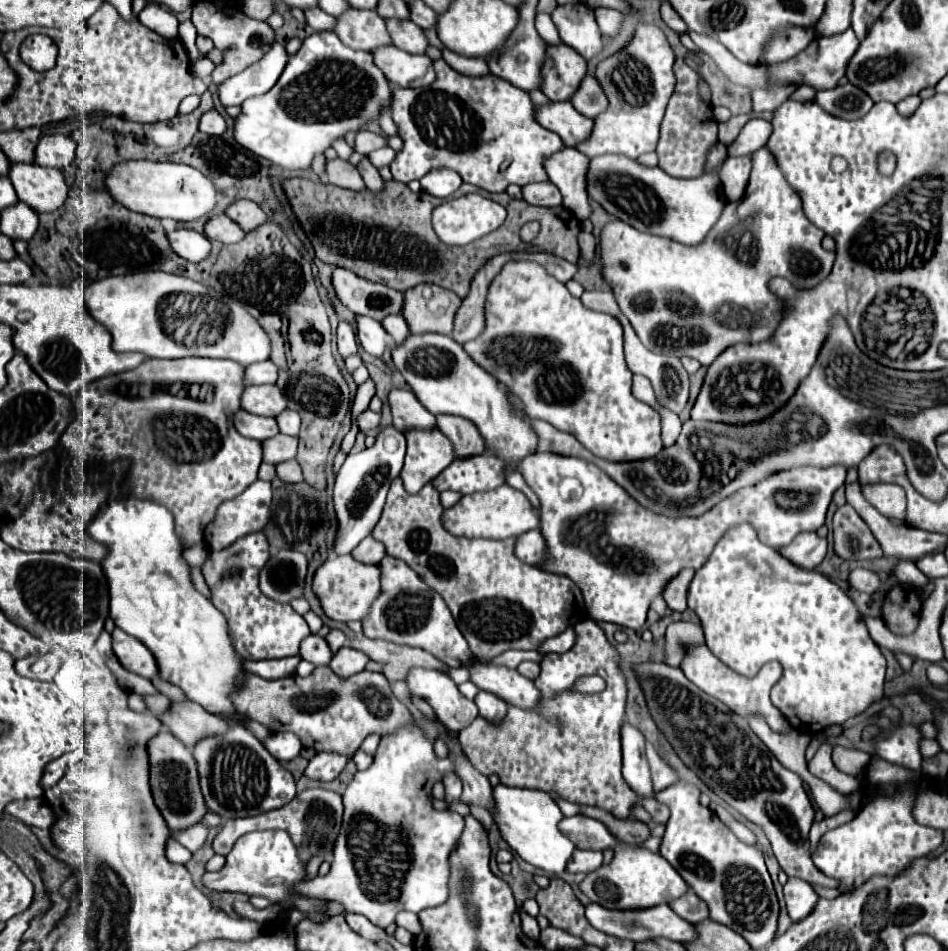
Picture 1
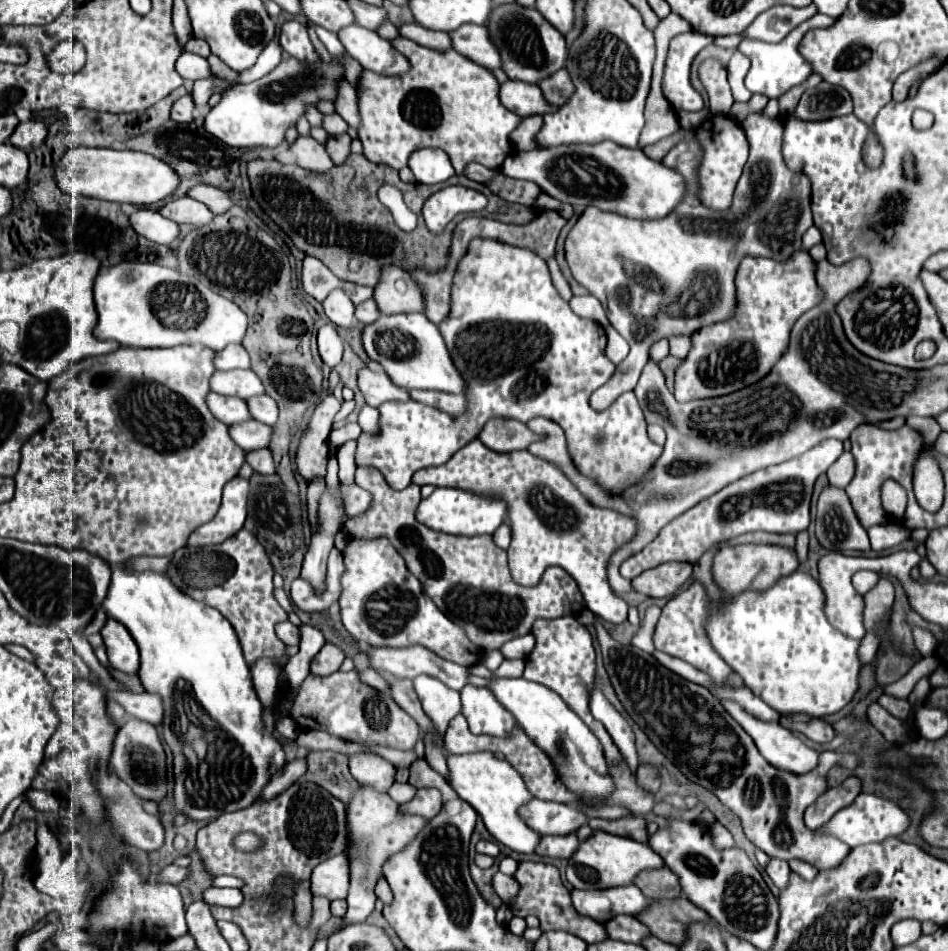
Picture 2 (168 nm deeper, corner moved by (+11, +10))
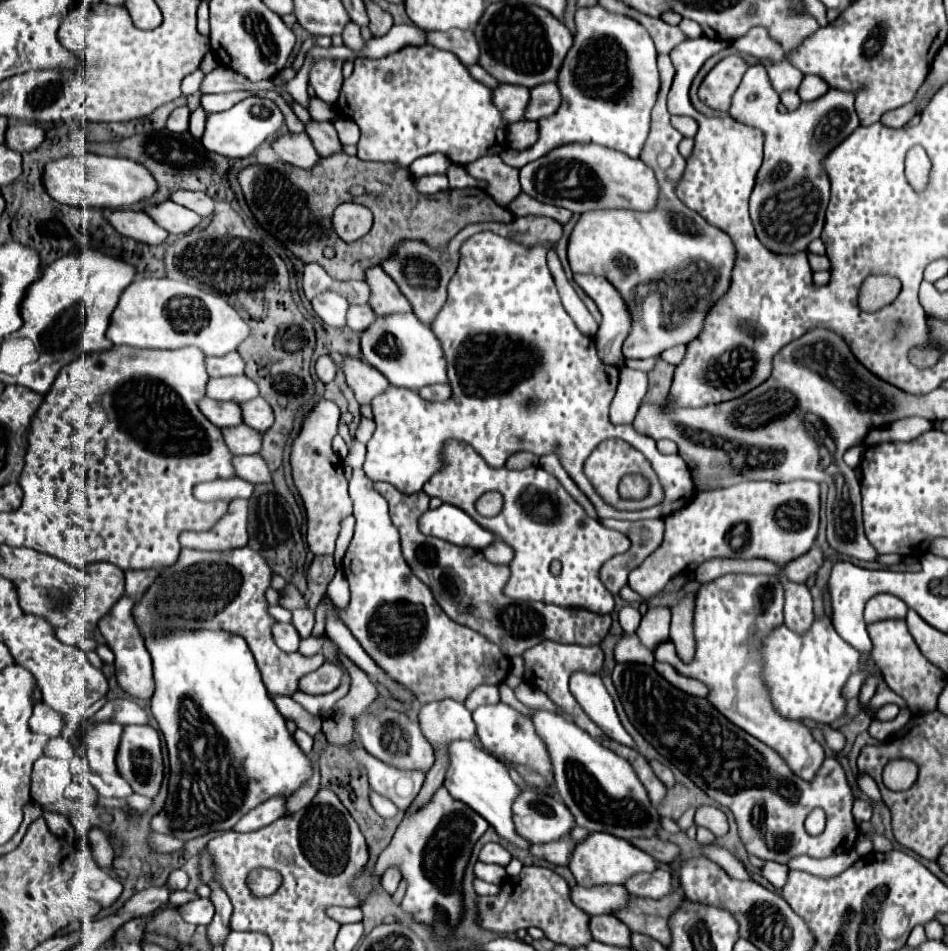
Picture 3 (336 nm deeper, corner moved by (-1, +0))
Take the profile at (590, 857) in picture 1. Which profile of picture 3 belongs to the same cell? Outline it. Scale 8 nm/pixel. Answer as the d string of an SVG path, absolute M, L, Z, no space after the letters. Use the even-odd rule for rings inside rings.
M565 836L563 840L555 840L555 842L533 844L533 846L531 846L531 854L537 856L537 858L547 860L547 862L551 862L551 864L567 866L573 848L575 848L575 840L571 840L571 836Z

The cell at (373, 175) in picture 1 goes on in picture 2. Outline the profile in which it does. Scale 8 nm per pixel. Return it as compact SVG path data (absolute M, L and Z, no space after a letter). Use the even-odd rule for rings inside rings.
M329 134L329 136L327 136L325 150L327 150L329 158L331 158L335 164L343 164L345 158L351 154L349 144L351 144L349 134L335 134L335 136Z

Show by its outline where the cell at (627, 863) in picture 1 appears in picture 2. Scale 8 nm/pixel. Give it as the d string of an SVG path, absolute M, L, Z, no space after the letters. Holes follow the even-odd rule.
M593 832L587 840L579 844L575 854L567 864L567 880L573 888L613 888L633 884L633 878L645 868L659 868L663 860L647 844L635 842L631 838L613 836L609 832Z

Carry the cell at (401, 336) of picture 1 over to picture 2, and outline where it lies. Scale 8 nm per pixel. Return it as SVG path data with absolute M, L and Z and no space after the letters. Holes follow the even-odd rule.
M367 300L367 302L361 302L361 304L355 306L355 318L357 318L361 324L375 322L377 316L379 316L379 310L375 308L375 302L373 302L373 300Z

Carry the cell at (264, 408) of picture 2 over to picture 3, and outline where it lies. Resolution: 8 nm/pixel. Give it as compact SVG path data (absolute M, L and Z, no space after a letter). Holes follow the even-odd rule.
M255 398L251 402L241 404L243 410L243 422L259 432L265 432L265 428L269 428L275 420L273 420L273 412L271 406L263 400L263 398Z

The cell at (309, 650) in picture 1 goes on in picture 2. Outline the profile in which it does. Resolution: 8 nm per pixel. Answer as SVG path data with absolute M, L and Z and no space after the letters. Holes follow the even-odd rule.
M285 620L285 622L277 622L275 624L275 632L277 632L277 638L281 640L281 642L285 642L287 646L293 646L293 644L299 644L299 628L297 626L293 626L289 620Z

